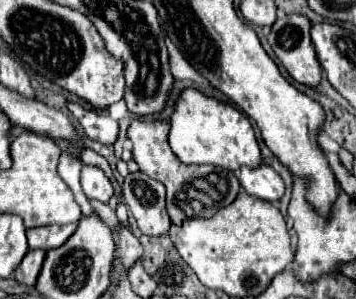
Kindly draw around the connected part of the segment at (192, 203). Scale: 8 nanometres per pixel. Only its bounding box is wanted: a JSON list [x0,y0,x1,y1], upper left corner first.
[127,120,241,224]

